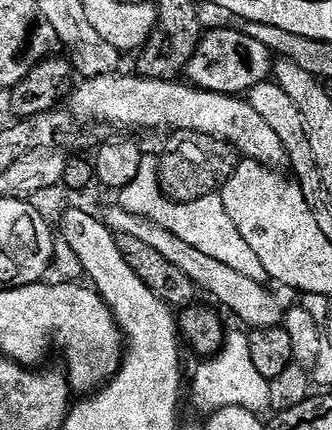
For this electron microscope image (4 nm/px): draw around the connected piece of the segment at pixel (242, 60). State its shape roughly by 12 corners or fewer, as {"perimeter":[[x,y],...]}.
{"perimeter":[[209,29],[184,76],[241,97],[271,79],[275,57],[243,30]]}

